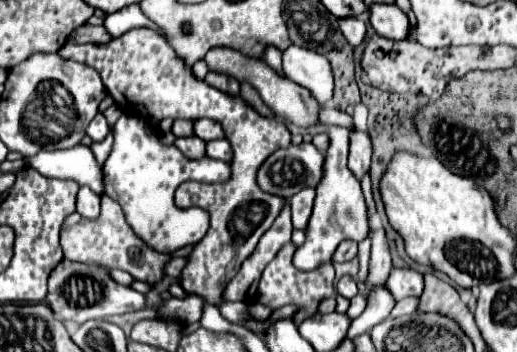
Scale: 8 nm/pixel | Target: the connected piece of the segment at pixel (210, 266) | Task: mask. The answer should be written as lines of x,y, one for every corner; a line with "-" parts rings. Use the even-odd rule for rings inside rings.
135,28
107,44
73,44
67,42
61,50
67,60
83,62
101,74
107,92
115,98
117,106
125,114
139,114
153,128
159,128
163,118
211,118
225,128
225,138
231,142
231,178
225,184
203,184
203,182
183,182
175,192
175,204
179,208
201,206
211,214
209,234
199,242
189,254
189,264
181,274
181,286
191,296
187,300
167,300
159,308
159,318
179,320
183,324
199,322
203,300
219,304
221,288
237,274
241,262
255,250
259,238
275,222
285,198
277,194
263,192
257,184
257,170
261,164
279,148
291,146
291,132
287,124
279,122
273,114
263,116
241,96
231,96
209,86
205,80
195,78
193,70
175,54
165,36
151,28

